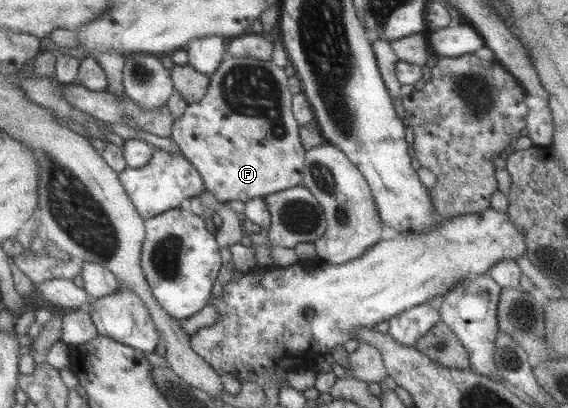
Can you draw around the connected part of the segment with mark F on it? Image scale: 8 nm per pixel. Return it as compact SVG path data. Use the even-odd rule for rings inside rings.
M231 57L220 63L220 66L210 76L210 86L206 95L204 95L197 103L188 103L184 114L174 121L171 137L178 144L182 155L184 155L200 173L205 182L206 190L212 192L218 200L223 203L228 201L240 200L248 202L254 198L265 197L266 195L280 192L292 187L296 187L303 182L303 169L305 168L306 150L301 143L299 128L301 127L293 115L293 94L289 86L289 76L286 74L285 68L277 66L272 60L261 61L257 58L236 58Z

